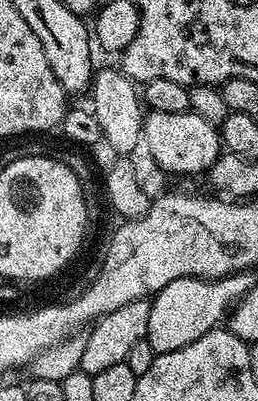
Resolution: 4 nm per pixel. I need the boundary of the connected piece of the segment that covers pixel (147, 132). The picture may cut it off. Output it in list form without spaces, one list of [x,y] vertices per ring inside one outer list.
[[[150,111],[143,120],[142,145],[145,150],[147,146],[152,160],[167,174],[206,175],[221,153],[219,131],[216,126],[190,112],[174,114]]]

